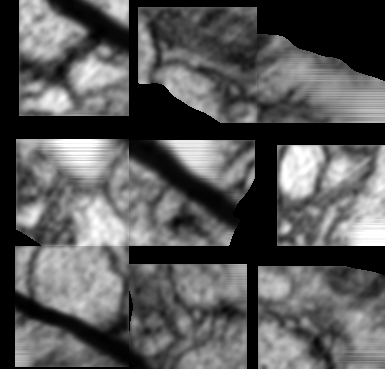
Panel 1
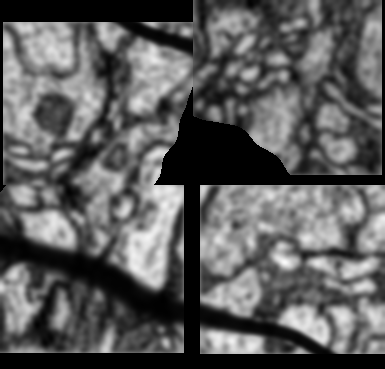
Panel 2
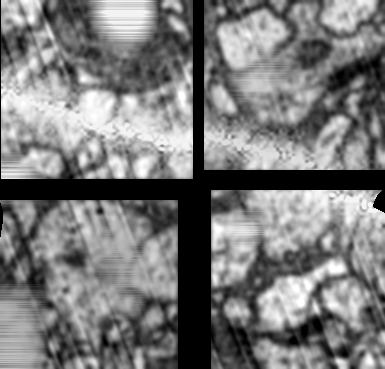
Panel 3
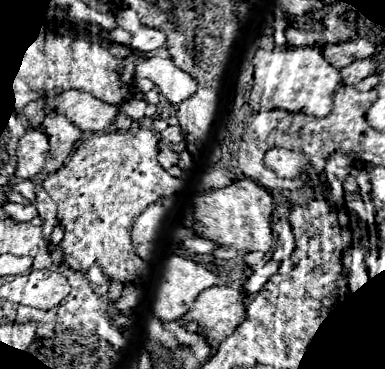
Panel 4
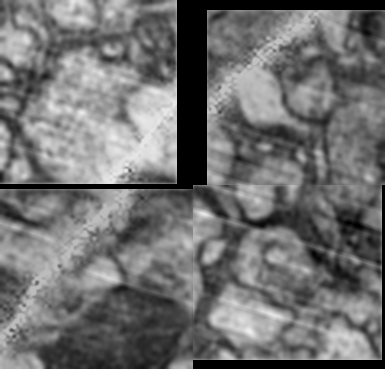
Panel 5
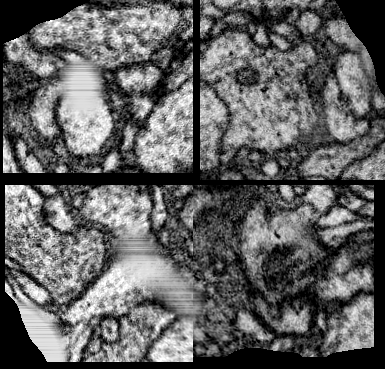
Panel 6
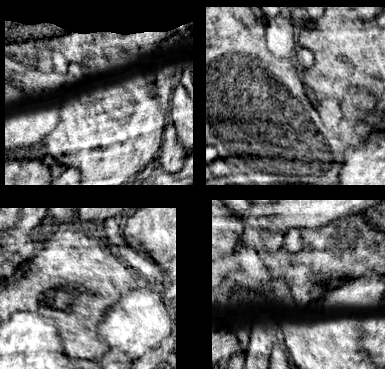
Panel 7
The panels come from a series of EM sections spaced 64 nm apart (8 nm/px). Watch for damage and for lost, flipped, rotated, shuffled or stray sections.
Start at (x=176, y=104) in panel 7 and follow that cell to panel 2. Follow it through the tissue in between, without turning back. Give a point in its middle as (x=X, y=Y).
(x=342, y=150)

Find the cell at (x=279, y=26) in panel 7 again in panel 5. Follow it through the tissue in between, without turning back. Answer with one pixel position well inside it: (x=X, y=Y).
(x=102, y=273)

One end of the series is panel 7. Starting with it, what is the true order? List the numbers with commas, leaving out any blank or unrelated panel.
7, 3, 5, 4, 1, 6, 2

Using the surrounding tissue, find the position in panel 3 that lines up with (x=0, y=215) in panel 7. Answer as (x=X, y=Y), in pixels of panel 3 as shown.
(x=360, y=136)

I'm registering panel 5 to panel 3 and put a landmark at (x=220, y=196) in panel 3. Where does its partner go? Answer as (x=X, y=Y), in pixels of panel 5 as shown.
(x=179, y=193)

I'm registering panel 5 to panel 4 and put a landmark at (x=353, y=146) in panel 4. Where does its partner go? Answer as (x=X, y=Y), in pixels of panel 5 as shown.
(x=333, y=297)

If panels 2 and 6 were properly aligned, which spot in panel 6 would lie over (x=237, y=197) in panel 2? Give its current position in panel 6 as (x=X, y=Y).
(x=60, y=282)

